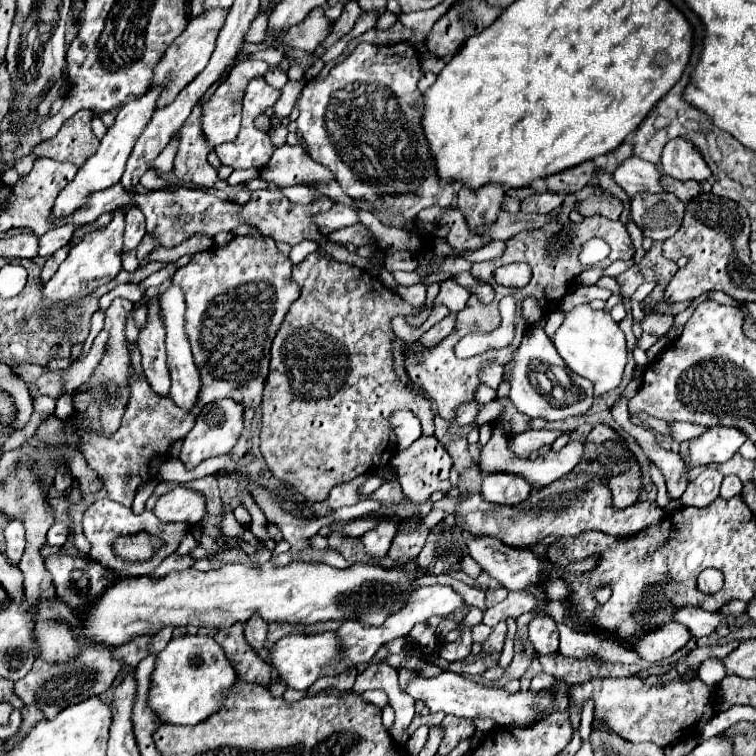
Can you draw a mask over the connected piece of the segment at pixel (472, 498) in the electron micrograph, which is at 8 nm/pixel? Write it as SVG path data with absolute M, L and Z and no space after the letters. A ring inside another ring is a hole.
M569 471L561 479L545 485L517 505L497 505L485 501L481 495L467 495L457 505L457 515L463 527L473 535L491 535L511 547L529 547L539 543L547 535L575 537L581 531L603 531L613 537L633 535L649 525L657 525L665 517L665 511L653 501L639 501L627 509L615 509L607 483L593 473Z

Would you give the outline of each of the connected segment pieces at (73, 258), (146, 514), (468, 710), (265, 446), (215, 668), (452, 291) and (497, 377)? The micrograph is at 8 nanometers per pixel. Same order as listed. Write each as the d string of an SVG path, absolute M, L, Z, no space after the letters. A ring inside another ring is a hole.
M119 207L115 211L111 211L113 219L97 229L87 233L77 245L73 245L73 249L69 251L67 259L61 263L61 267L57 269L57 273L45 283L45 295L43 295L43 307L51 307L51 305L75 305L77 299L89 295L95 287L109 283L121 269L121 251L123 251L123 231L125 231L125 209Z
M99 499L95 501L83 515L83 533L87 537L87 541L91 543L91 551L89 557L97 563L101 563L103 567L113 569L115 573L123 573L123 575L149 575L153 571L153 567L157 567L157 563L161 563L161 559L169 553L173 553L181 541L181 537L189 531L189 525L185 523L163 523L157 517L153 517L151 511L143 511L141 515L135 515L131 509L125 509L121 503L113 503L111 499ZM139 531L147 531L149 535L157 537L163 541L163 545L157 549L157 553L151 559L145 561L129 561L129 559L121 559L115 551L113 551L113 543L121 537L121 535L135 535Z
M443 671L441 675L433 679L425 677L415 677L407 685L407 693L415 699L425 701L425 705L435 713L443 711L447 715L457 715L457 717L469 717L469 719L493 719L499 725L513 725L513 727L527 727L531 725L537 717L551 713L553 711L553 701L555 695L553 691L519 691L519 693L507 693L503 687L493 687L493 685L481 685L475 681L465 679L459 673Z
M311 253L305 261L301 261L299 265L293 265L293 279L301 285L301 297L291 305L289 313L285 315L277 337L273 339L273 347L271 347L271 369L265 381L265 391L263 391L263 401L261 401L261 409L263 409L263 427L261 427L261 453L265 457L265 463L269 467L269 471L283 479L285 483L289 483L291 487L295 487L309 503L317 503L327 499L331 487L335 487L337 483L349 481L353 477L359 477L363 473L373 473L379 467L387 465L395 453L397 453L397 435L389 425L389 417L397 411L397 409L411 409L417 415L422 426L422 435L434 434L433 411L427 403L427 399L423 399L421 395L415 395L413 391L405 389L403 383L397 379L395 371L393 371L393 359L391 359L391 339L395 337L391 331L391 317L395 315L419 315L427 309L427 305L421 307L413 307L407 301L403 301L399 295L395 295L389 287L385 287L377 277L373 277L371 273L359 271L355 265L349 263L341 263L337 259L333 259L327 253Z
M209 635L175 637L157 655L151 675L149 707L157 717L171 725L197 725L223 707L231 687L237 683L237 673L225 651Z
M447 279L447 281L441 283L441 291L439 291L439 295L435 297L433 305L445 305L449 311L459 313L459 311L465 307L469 295L471 295L469 289L461 287L461 285L459 285L457 281L453 281L453 279Z
M489 365L489 367L485 367L485 371L481 371L481 381L485 385L489 385L491 389L497 389L501 385L501 381L503 381L501 375L503 375L501 365Z

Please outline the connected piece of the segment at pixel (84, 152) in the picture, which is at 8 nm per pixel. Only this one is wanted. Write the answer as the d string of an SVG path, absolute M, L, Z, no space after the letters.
M77 111L63 123L53 139L47 139L32 149L35 158L47 157L81 167L99 147L99 139L91 131L91 117L91 111Z

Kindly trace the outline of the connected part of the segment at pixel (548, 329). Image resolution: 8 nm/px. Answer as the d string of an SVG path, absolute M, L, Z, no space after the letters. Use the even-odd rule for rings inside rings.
M555 311L555 313L551 313L549 315L549 319L547 319L547 323L545 323L545 333L549 335L549 337L553 337L555 335L555 331L561 327L561 323L563 323L563 317L565 317L565 313L563 311Z

